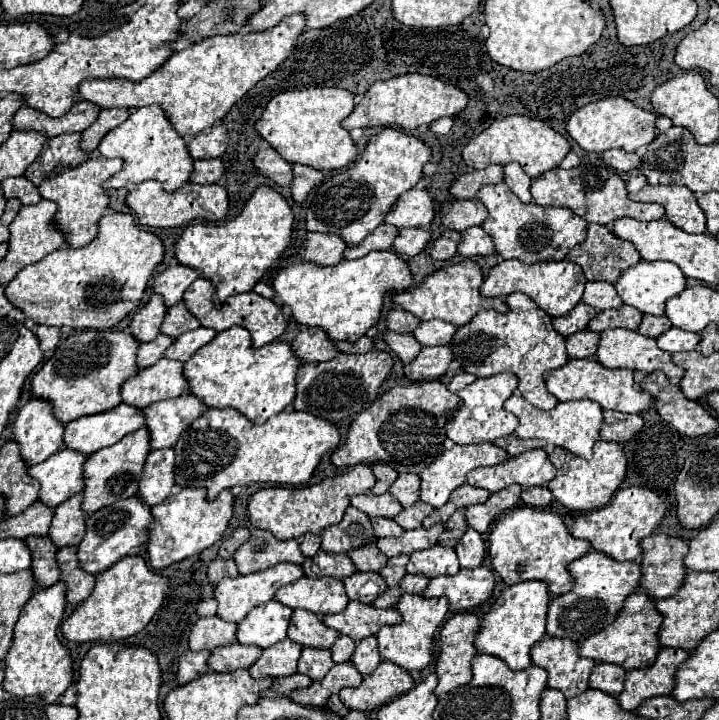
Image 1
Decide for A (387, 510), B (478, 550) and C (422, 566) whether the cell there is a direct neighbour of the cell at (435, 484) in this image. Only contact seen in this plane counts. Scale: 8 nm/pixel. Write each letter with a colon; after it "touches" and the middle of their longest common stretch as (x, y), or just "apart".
A: apart
B: apart
C: apart

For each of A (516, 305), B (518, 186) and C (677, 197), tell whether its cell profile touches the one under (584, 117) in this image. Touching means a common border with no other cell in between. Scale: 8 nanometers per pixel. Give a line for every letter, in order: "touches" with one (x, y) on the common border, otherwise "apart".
A: apart
B: apart
C: apart

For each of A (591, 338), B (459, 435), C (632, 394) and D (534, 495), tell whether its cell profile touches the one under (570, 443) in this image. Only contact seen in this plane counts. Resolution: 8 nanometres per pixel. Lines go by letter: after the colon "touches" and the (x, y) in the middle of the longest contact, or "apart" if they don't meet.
A: apart
B: touches (511, 412)
C: touches (586, 399)
D: apart

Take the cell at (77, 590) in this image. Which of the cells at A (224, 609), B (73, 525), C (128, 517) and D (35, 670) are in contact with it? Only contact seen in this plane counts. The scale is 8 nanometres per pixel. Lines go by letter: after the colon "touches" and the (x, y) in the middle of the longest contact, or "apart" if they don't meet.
A: apart
B: touches (66, 546)
C: touches (80, 566)
D: touches (65, 591)

